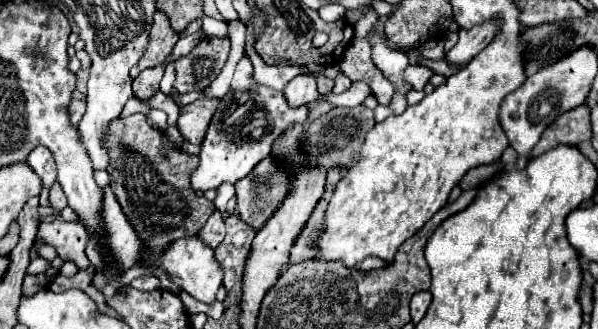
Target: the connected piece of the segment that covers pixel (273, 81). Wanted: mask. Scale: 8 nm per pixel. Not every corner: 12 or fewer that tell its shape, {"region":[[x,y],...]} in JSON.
{"region":[[246,26],[246,52],[254,80],[274,90],[300,74],[296,64],[268,66],[254,50],[252,28]]}

